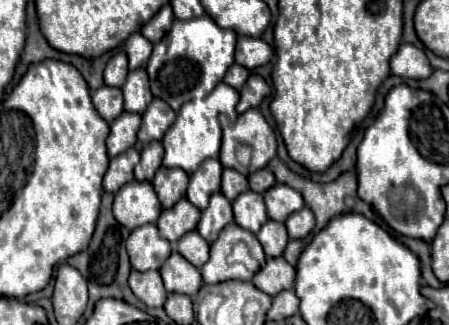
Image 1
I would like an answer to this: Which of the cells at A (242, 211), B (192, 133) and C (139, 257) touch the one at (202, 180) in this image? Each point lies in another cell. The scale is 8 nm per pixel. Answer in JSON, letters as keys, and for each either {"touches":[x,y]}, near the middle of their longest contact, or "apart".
{"A":"apart","B":{"touches":[203,162]},"C":"apart"}

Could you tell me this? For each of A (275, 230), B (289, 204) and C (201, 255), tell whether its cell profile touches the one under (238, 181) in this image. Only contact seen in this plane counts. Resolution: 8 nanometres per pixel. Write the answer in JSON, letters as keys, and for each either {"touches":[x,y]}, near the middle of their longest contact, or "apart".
{"A":"apart","B":"apart","C":"apart"}

